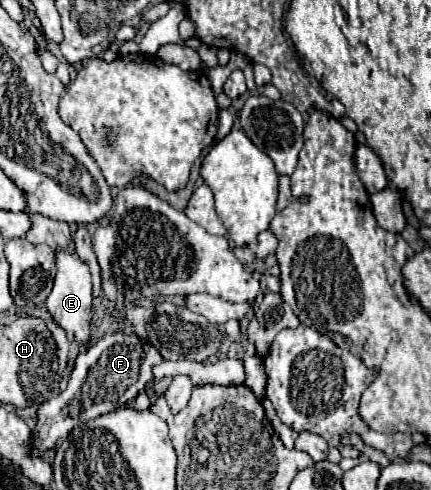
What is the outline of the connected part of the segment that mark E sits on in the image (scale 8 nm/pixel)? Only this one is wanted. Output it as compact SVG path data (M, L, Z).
M55 251L55 285L53 291L49 293L45 307L51 313L51 317L67 331L71 339L77 339L81 343L89 341L89 323L92 317L93 287L91 282L91 273L87 263L79 259L77 253L69 251Z

